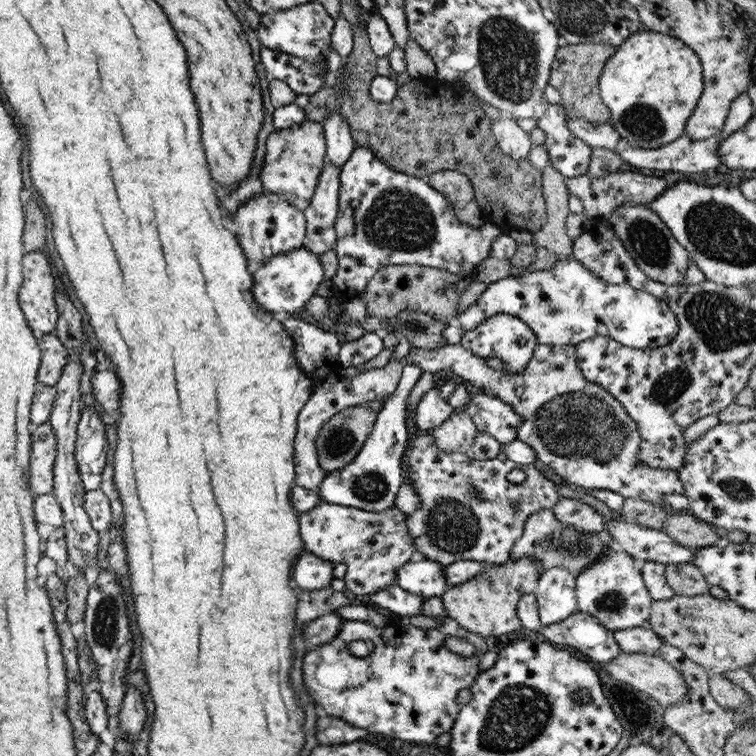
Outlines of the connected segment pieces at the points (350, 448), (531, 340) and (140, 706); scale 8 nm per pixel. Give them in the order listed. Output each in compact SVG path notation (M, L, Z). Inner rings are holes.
M361 405L340 409L327 422L323 422L323 431L315 440L315 455L317 455L319 467L325 472L329 472L348 465L366 442L367 436L373 428L375 417L375 411L366 405Z
M493 314L483 320L481 325L465 331L460 346L483 359L497 358L503 365L498 371L501 375L517 375L528 366L533 350L538 345L533 332L521 322L520 318L509 314Z
M126 686L126 688L117 718L119 718L121 736L127 736L129 740L134 741L145 720L145 706L135 686Z

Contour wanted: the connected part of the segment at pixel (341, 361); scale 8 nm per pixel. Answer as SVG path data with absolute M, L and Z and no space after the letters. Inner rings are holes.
M366 332L352 342L344 342L338 350L338 364L343 368L357 367L375 358L384 345L374 332Z

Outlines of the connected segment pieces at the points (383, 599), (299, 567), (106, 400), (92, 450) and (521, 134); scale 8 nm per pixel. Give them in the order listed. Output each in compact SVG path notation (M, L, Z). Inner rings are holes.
M395 584L387 586L383 590L377 590L375 594L369 594L364 601L376 604L400 617L417 615L421 610L421 604L423 604L421 597L409 594Z
M302 551L291 566L292 585L298 589L321 590L327 588L334 580L332 570L334 563L317 558L311 552Z
M93 372L91 374L91 396L97 400L97 404L110 414L115 414L119 407L119 395L121 395L121 384L113 372Z
M93 407L80 408L80 419L76 426L74 458L85 491L99 489L99 484L101 484L105 451L108 449L103 430L104 424Z
M502 115L491 121L491 132L501 152L515 160L527 158L532 143L529 133L517 127L514 117Z

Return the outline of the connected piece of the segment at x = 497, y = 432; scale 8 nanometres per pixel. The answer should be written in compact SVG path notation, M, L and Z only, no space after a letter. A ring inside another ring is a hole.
M472 391L464 412L469 415L477 431L491 436L499 445L510 444L516 438L520 418L507 403L491 394L491 391Z

